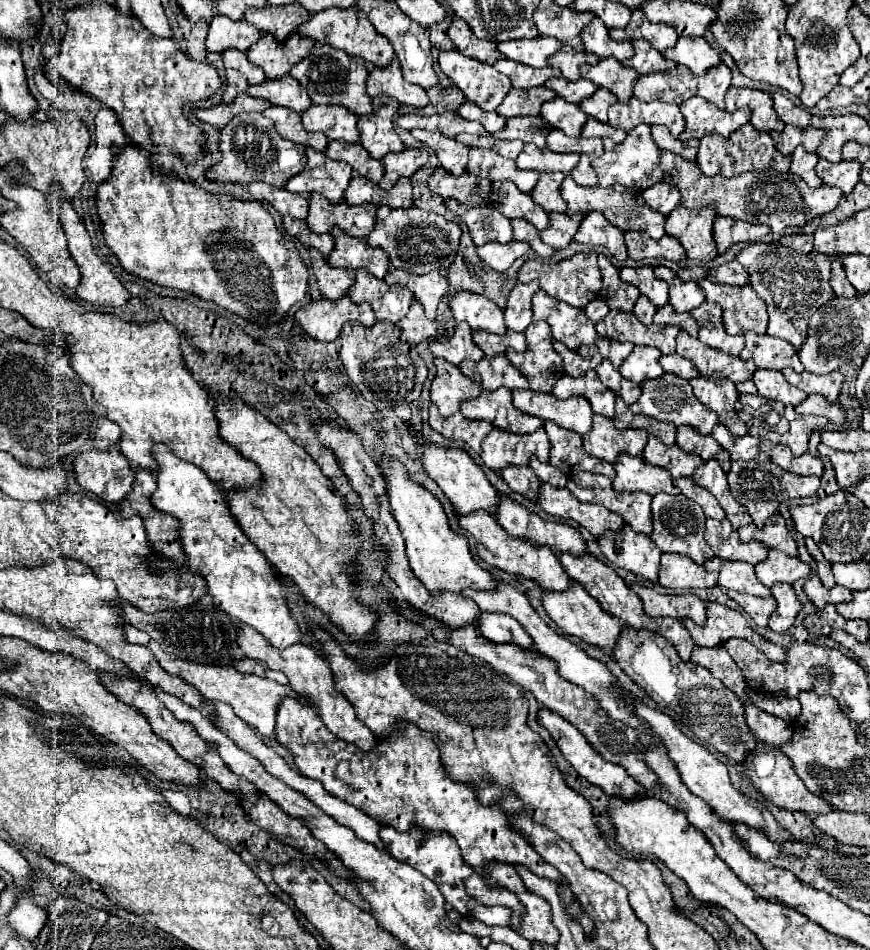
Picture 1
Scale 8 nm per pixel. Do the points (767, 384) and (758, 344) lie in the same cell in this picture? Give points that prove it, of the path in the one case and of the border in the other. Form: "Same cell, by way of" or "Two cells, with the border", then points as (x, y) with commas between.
Two cells, with the border (758, 368), (782, 371)

